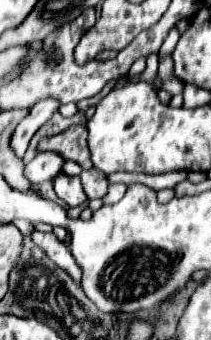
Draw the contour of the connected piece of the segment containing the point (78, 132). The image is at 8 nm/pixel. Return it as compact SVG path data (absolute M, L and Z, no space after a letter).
M72 125L64 133L58 133L54 137L44 137L38 141L38 151L54 151L64 161L74 161L82 169L90 169L90 151L86 147L88 131L84 125Z

